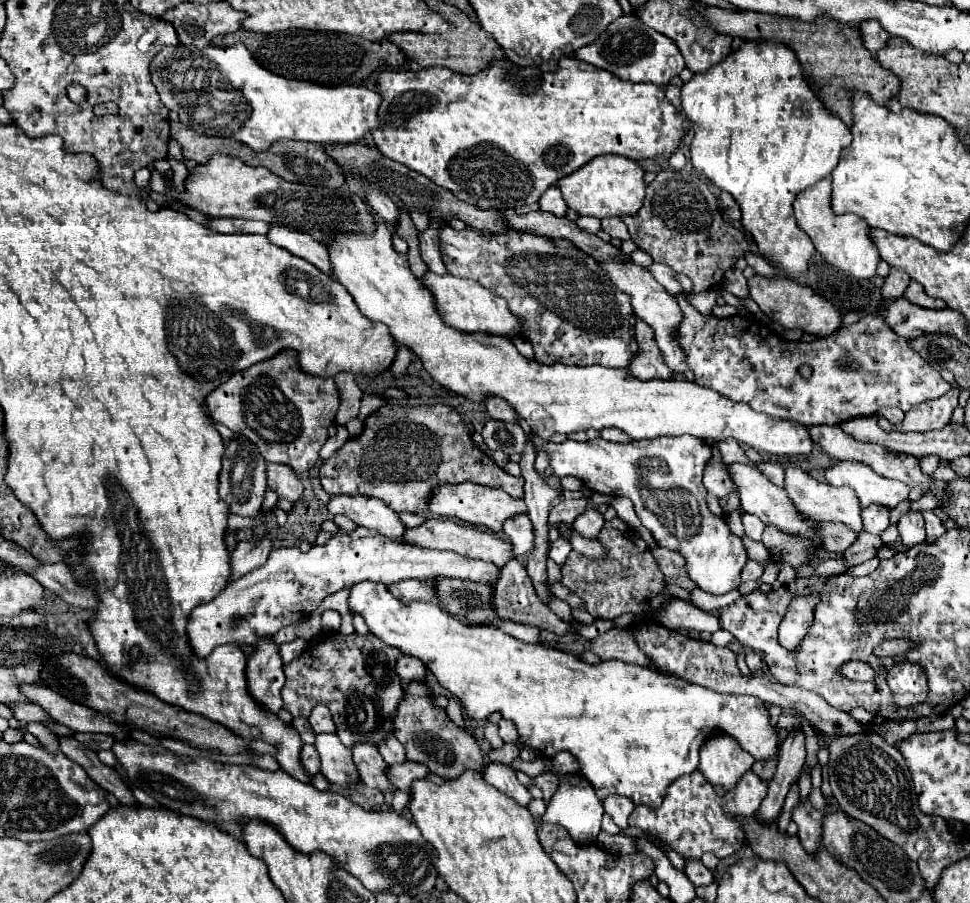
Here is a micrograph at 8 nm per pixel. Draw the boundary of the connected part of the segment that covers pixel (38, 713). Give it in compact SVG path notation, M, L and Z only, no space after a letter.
M16 703L16 705L10 705L12 711L14 711L14 717L22 723L22 725L28 725L28 723L54 723L54 719L48 717L46 711L42 711L40 705L36 703Z

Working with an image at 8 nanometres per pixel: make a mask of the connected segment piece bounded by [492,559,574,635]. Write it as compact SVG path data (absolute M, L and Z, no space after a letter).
M510 559L504 569L502 569L502 577L500 581L494 585L492 589L492 611L500 617L500 619L508 619L508 621L516 621L516 623L522 623L522 625L534 625L538 629L548 629L552 633L558 633L558 635L566 635L566 633L574 633L574 629L564 623L562 619L558 619L546 605L542 605L534 593L534 587L532 587L532 581L526 573L526 567L516 561L516 559Z

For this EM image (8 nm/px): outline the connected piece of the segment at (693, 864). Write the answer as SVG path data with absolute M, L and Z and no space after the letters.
M686 861L686 869L684 873L688 875L688 879L696 885L696 887L704 887L710 885L714 881L714 875L708 867L702 865L702 861Z

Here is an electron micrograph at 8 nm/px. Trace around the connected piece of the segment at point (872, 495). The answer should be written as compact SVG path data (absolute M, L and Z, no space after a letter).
M840 461L826 469L826 481L834 487L854 489L862 509L870 505L894 509L898 503L906 501L910 493L910 487L902 485L902 481L884 479L878 473L872 473L868 465L850 461Z

